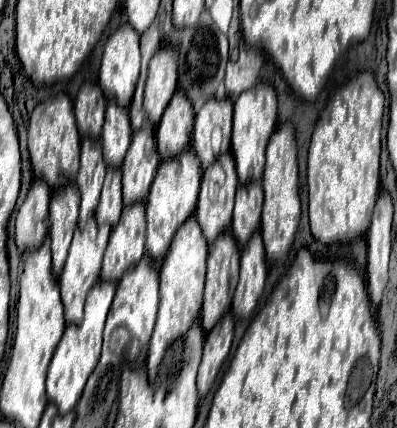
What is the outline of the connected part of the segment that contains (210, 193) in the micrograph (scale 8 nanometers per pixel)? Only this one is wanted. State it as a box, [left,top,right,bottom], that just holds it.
[196,152,238,244]

